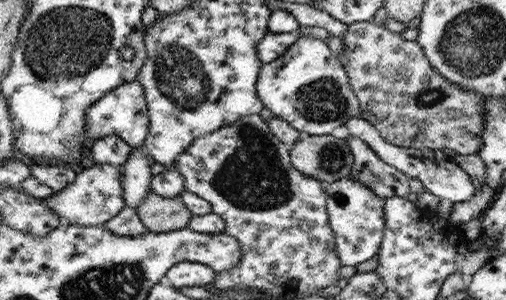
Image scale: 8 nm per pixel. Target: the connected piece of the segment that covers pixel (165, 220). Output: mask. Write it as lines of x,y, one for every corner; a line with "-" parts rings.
155,190
143,201
138,213
150,230
156,233
190,228
195,217
194,211
183,202
183,198
167,198

